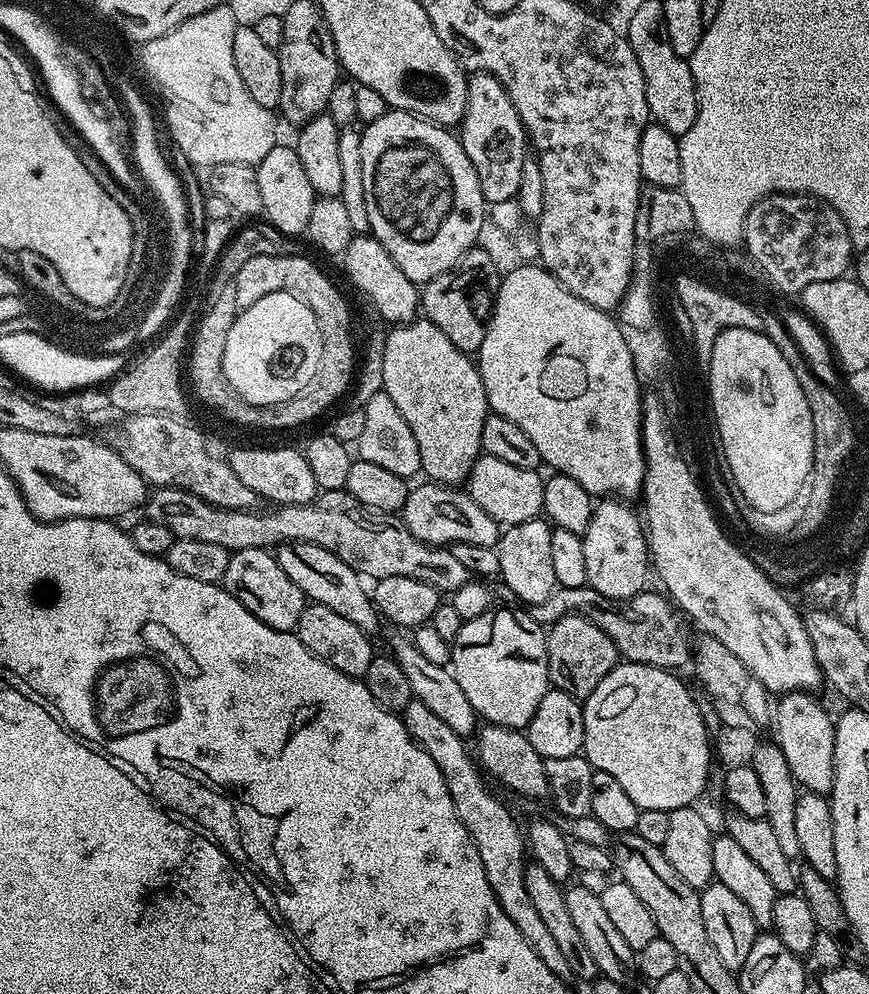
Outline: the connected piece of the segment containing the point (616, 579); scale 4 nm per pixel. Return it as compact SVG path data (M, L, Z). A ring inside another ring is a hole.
M620 498L601 499L592 509L590 526L586 526L582 537L586 550L587 587L598 590L598 594L602 594L611 600L625 600L634 594L645 591L647 584L644 583L648 580L648 572L650 576L650 549L646 532L642 527L642 520L637 509L635 512L628 504L631 503Z

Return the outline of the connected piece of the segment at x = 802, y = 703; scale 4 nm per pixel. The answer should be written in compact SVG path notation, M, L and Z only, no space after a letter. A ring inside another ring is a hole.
M785 692L775 701L774 743L782 750L782 758L786 758L786 766L790 766L792 779L803 791L828 794L831 793L834 782L836 726L833 713L828 713L816 698L806 692Z

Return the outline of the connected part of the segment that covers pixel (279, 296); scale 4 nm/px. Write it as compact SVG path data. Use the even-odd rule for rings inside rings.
M289 292L266 294L254 306L237 311L234 326L226 334L226 350L222 350L222 370L228 385L256 408L301 395L315 380L322 358L322 339L316 324L310 306Z

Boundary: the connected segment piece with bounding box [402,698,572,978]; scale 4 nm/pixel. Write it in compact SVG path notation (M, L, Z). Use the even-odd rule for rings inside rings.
M415 698L406 706L406 710L402 713L402 719L413 740L426 750L426 754L430 754L430 758L434 758L434 766L438 766L438 770L442 770L446 790L450 790L450 798L454 802L454 810L458 814L458 818L462 818L462 826L466 826L466 830L478 850L478 858L482 858L482 870L486 870L486 882L490 882L490 890L494 890L506 918L510 918L510 922L514 922L514 926L518 926L524 941L535 950L538 958L542 958L542 962L546 962L546 967L555 976L571 977L570 965L566 962L562 949L556 945L554 934L550 934L548 927L542 923L542 917L538 914L538 910L534 910L530 897L526 894L526 882L524 881L525 833L516 825L511 810L484 785L485 777L482 775L469 745L468 748L464 745L467 744L465 737L454 734L454 730L450 730L450 726L446 726L446 722L442 722L442 718L438 718L433 711L422 706L422 702L418 702Z

